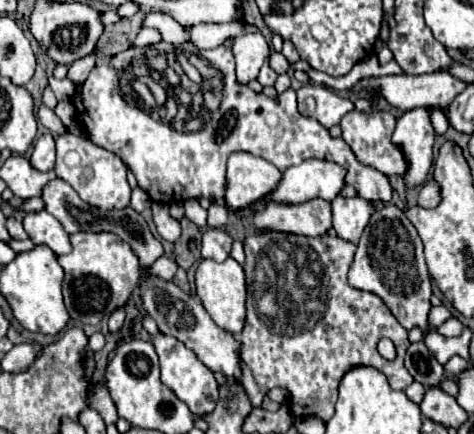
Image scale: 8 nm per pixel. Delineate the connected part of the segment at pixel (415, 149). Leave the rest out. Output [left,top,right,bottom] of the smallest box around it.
[393,108,435,186]

